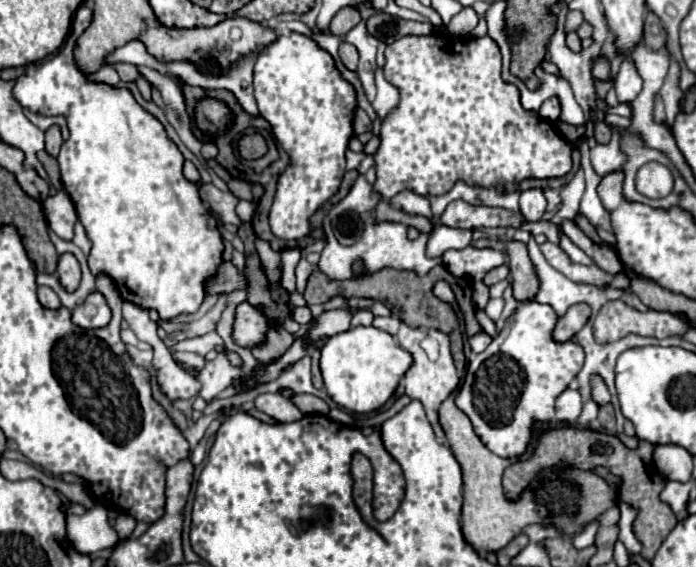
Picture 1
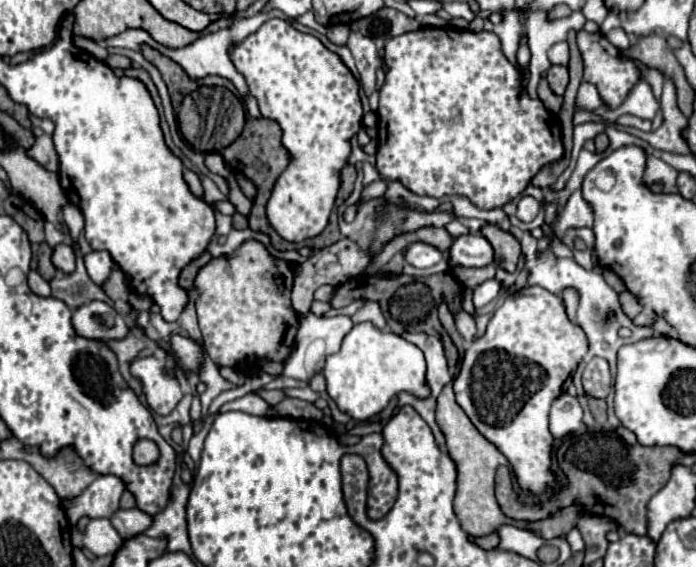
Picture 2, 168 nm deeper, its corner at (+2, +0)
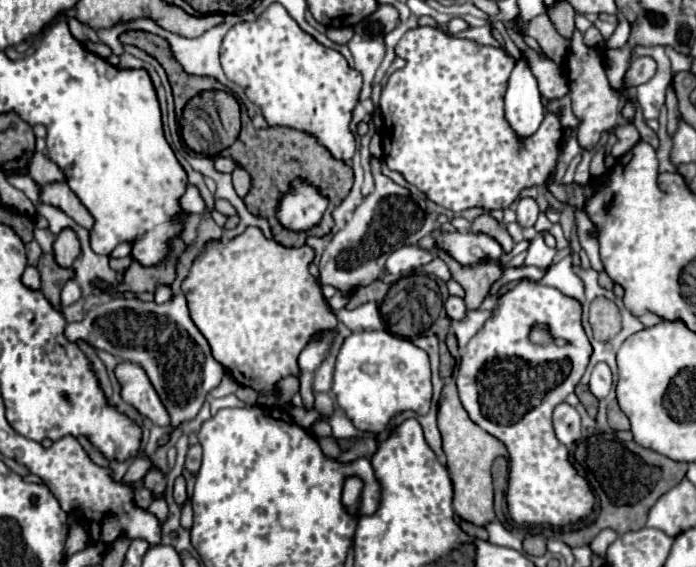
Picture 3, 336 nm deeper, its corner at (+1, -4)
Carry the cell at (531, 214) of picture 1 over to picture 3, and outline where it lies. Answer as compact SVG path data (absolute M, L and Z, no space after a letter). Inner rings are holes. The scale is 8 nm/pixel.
M521 198L517 204L517 222L521 226L533 226L539 216L539 206L533 198Z

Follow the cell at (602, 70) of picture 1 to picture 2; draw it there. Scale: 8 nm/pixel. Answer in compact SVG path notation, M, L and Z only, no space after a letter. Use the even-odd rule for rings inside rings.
M580 30L578 32L578 48L580 48L582 60L584 60L584 80L592 82L598 88L598 92L606 104L610 104L612 108L620 106L622 100L626 98L626 94L630 92L630 88L640 80L640 72L634 66L634 62L624 58L616 50L616 46L606 36L602 36L600 32L590 34L590 32Z

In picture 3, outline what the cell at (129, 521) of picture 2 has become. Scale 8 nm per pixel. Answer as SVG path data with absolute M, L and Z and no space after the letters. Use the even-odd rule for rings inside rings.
M163 496L155 498L151 502L151 506L149 506L149 512L153 512L159 518L159 522L165 522L165 518L167 518L167 502L165 502L165 498Z

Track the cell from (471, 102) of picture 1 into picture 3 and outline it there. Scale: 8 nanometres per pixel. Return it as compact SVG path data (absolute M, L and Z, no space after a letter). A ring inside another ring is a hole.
M429 26L409 30L397 44L397 54L405 58L407 64L389 76L379 100L379 108L383 108L381 158L391 170L401 172L405 180L415 184L431 202L453 212L473 206L487 212L497 208L505 210L523 188L543 186L549 180L557 164L563 130L559 124L551 124L551 130L539 130L529 140L519 142L515 138L515 132L503 114L507 80L517 62L513 56L509 56L503 48L449 38L443 30Z

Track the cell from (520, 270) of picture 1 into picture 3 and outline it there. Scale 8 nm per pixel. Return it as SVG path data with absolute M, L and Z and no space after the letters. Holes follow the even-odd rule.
M481 214L481 216L477 216L477 218L473 220L473 224L471 224L471 230L477 230L477 232L483 232L483 234L493 236L493 238L503 246L505 252L509 252L509 250L513 248L513 240L511 240L509 232L507 232L505 226L499 224L491 214Z

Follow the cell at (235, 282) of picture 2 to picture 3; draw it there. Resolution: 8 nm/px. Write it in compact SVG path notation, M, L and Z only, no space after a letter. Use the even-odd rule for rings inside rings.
M249 226L243 234L231 240L207 242L199 258L193 260L189 276L181 282L191 320L207 338L215 360L221 362L241 386L249 386L259 394L257 404L275 404L277 382L287 376L301 376L297 356L301 354L301 348L309 344L309 336L313 336L313 332L335 330L337 326L337 316L325 306L321 288L309 274L313 258L315 250L307 244L299 248L285 248L275 240L267 240L257 226Z

